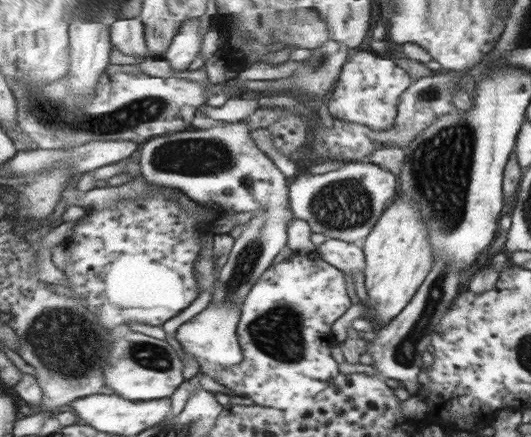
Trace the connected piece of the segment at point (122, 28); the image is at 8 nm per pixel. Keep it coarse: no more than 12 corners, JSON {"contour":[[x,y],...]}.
{"contour":[[141,18],[116,21],[111,37],[130,56],[151,53]]}

